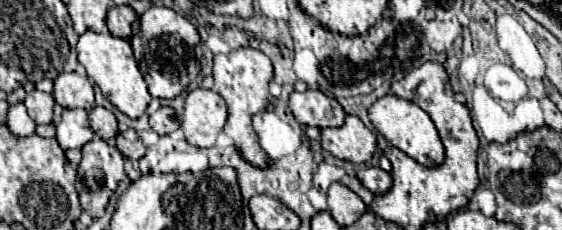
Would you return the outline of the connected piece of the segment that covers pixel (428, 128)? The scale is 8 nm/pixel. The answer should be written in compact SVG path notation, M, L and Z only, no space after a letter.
M384 95L382 99L372 103L368 115L370 115L374 129L378 133L382 133L390 145L398 147L400 151L404 151L406 155L410 155L412 159L416 159L422 165L442 163L444 147L442 147L442 141L438 137L438 131L436 131L432 119L428 117L428 113L424 113L416 103L400 99L396 95Z

